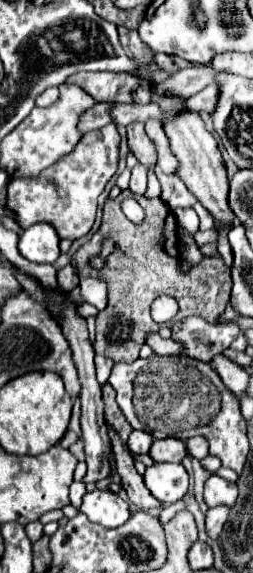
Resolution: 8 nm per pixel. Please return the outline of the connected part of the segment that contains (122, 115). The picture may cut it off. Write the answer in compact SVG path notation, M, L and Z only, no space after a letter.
M109 102L109 116L113 120L113 124L117 126L127 126L135 120L149 120L149 118L157 118L159 122L163 122L163 112L157 108L157 104L149 102L149 104L139 104L139 106L131 106L131 104L121 104L121 102Z

